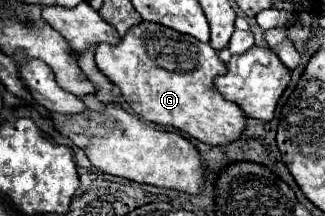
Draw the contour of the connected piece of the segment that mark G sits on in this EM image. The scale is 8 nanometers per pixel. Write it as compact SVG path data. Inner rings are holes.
M142 21L140 25L132 27L132 31L128 31L128 35L120 41L118 47L112 47L108 43L102 43L100 47L96 47L96 65L114 85L120 87L128 105L142 119L146 119L150 123L174 127L174 129L188 133L194 139L214 145L214 147L228 145L228 143L240 139L242 131L246 129L244 111L236 103L226 101L214 87L214 77L222 75L226 71L226 65L218 59L218 53L210 45L200 43L198 39L194 39L190 35L182 35L182 33L172 31L158 23Z

